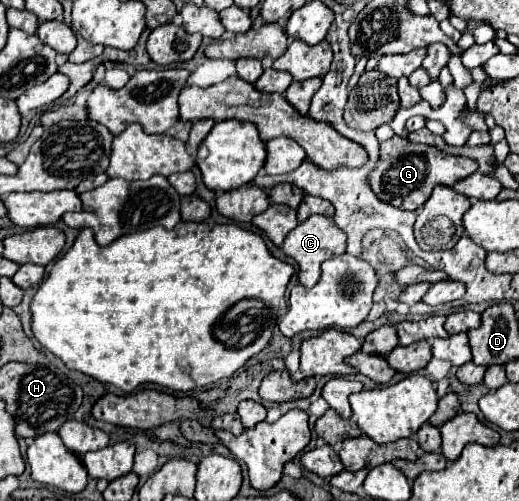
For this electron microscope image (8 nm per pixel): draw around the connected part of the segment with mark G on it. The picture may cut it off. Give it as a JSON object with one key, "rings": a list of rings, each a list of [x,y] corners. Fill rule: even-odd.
{"rings":[[[392,136],[386,142],[380,142],[380,160],[376,168],[370,172],[370,186],[378,194],[378,198],[402,208],[416,210],[420,208],[432,194],[432,188],[438,184],[454,186],[458,180],[474,174],[478,170],[478,162],[468,156],[452,156],[440,152],[428,144],[414,144],[402,136]]]}

